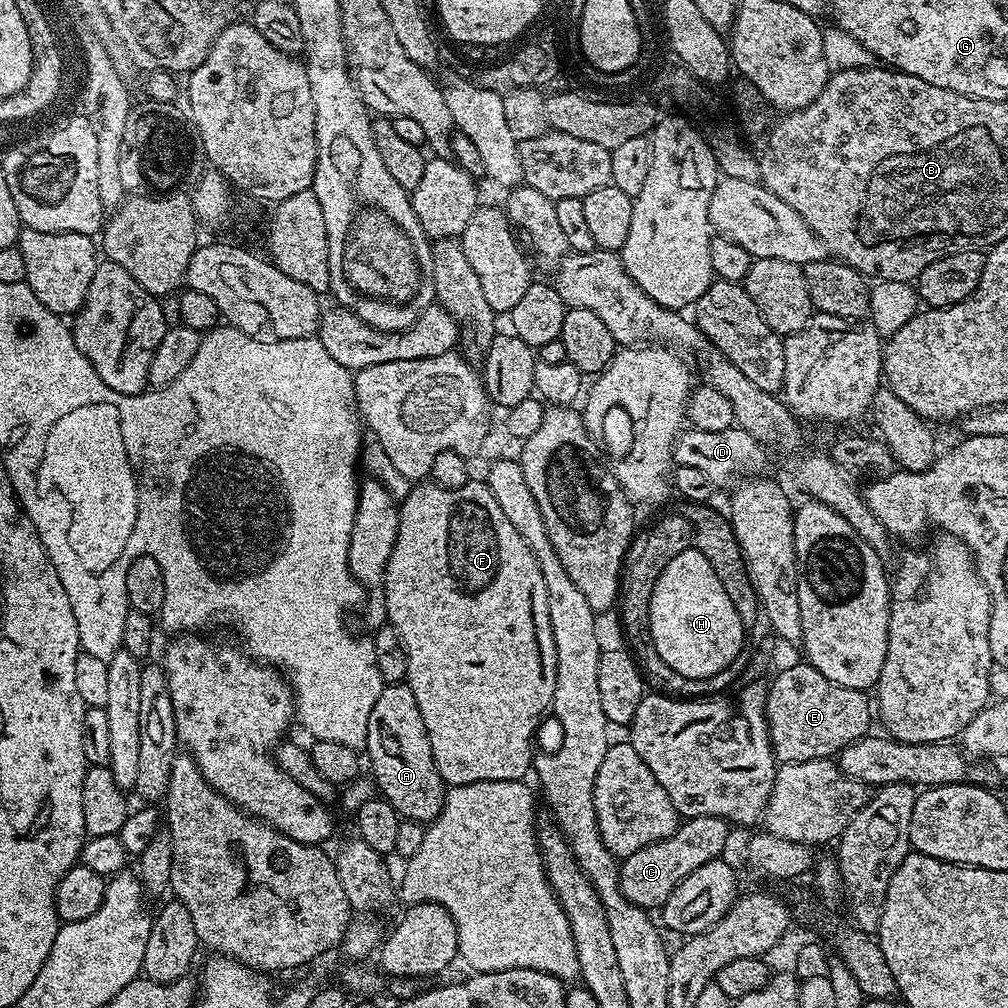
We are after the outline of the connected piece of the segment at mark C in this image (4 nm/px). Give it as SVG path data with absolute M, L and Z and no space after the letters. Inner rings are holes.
M693 816L685 819L670 838L642 846L642 850L634 850L634 854L619 861L622 894L634 906L645 910L659 909L666 898L670 898L674 886L686 878L686 874L694 874L698 866L706 866L706 862L719 860L725 855L728 831L728 821L717 816Z

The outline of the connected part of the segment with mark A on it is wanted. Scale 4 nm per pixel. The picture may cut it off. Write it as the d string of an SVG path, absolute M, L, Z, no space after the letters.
M408 683L385 684L382 694L378 694L378 702L374 702L374 710L370 710L366 760L372 763L372 776L380 787L379 795L394 806L401 818L417 820L427 826L440 817L446 785L438 774L438 766L434 766L430 738L414 690L410 690Z

